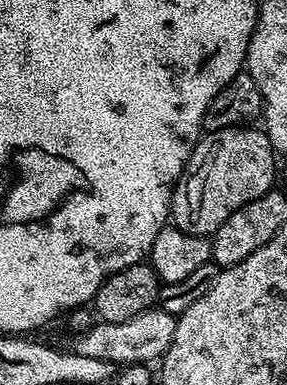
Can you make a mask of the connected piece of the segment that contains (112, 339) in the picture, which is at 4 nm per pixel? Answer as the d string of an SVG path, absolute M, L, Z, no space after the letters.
M152 307L141 315L133 315L133 319L125 319L125 323L99 321L74 338L76 341L73 349L81 355L89 355L89 359L112 361L117 367L155 363L162 358L169 343L173 343L176 320L176 314Z

